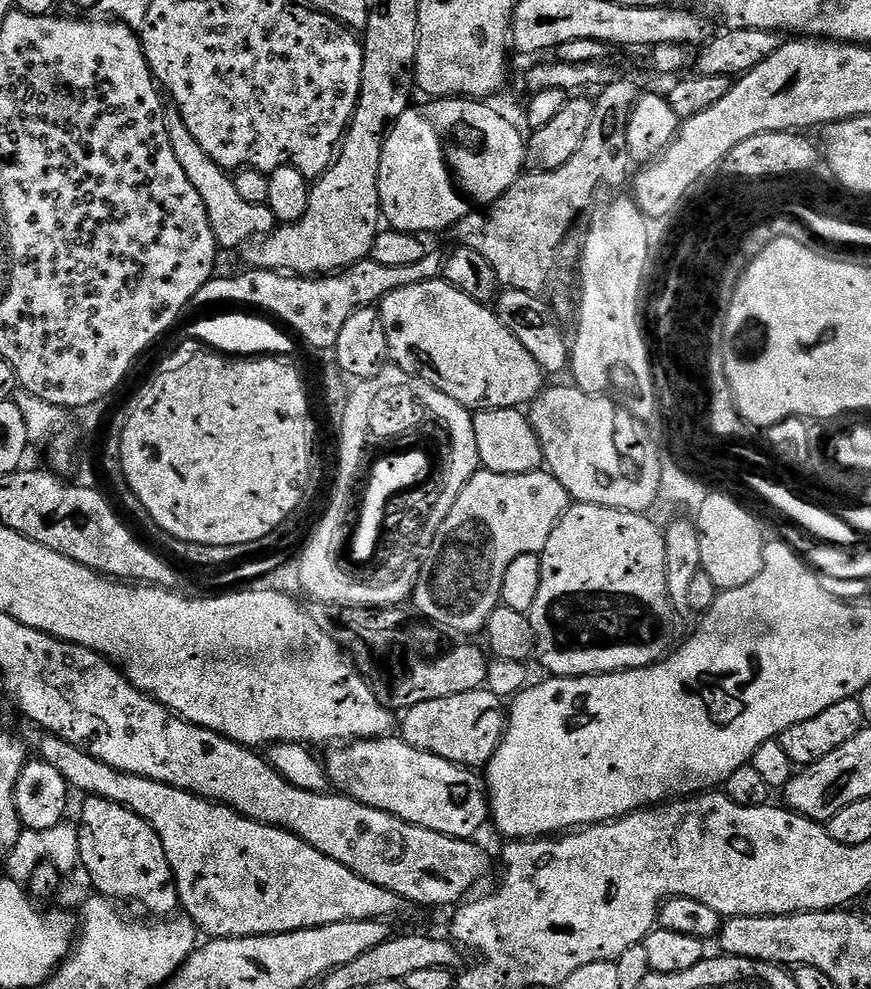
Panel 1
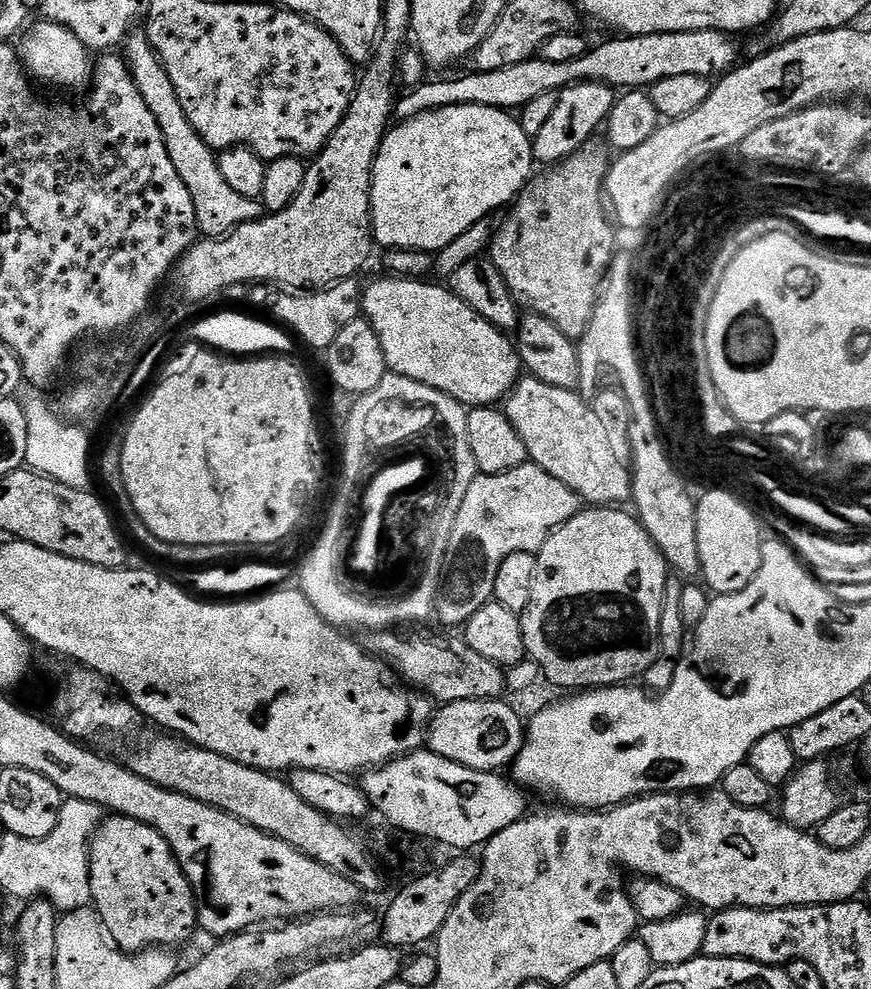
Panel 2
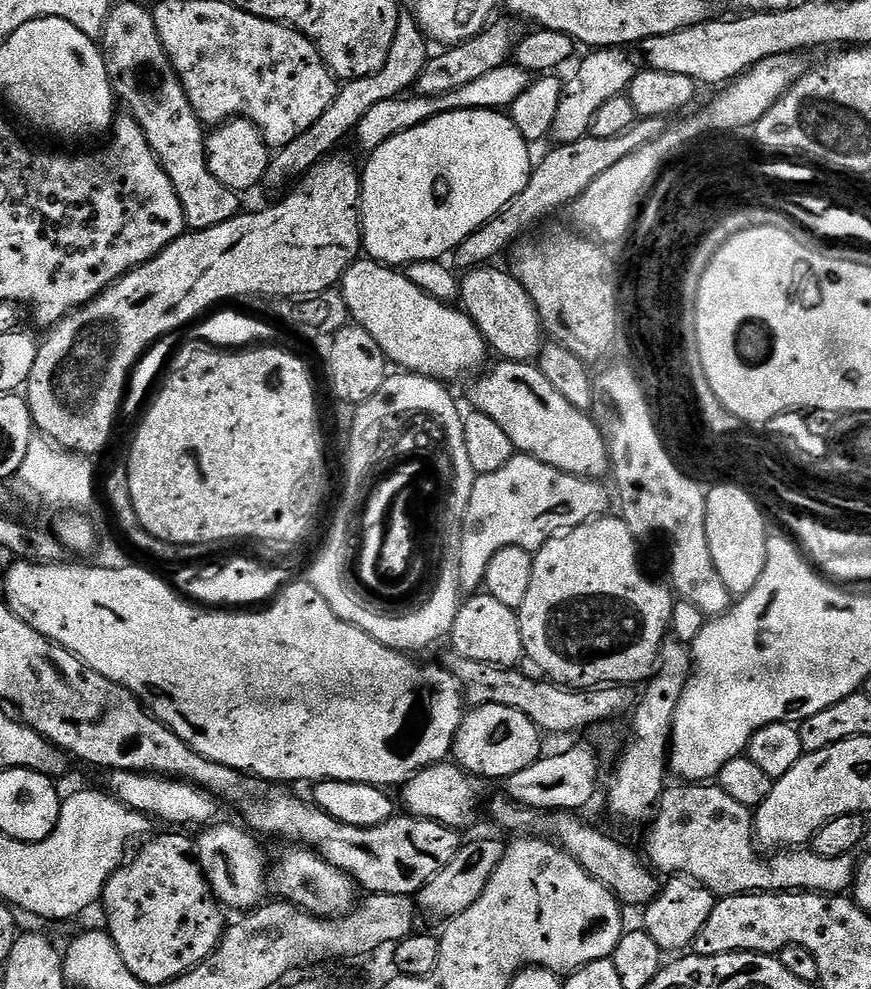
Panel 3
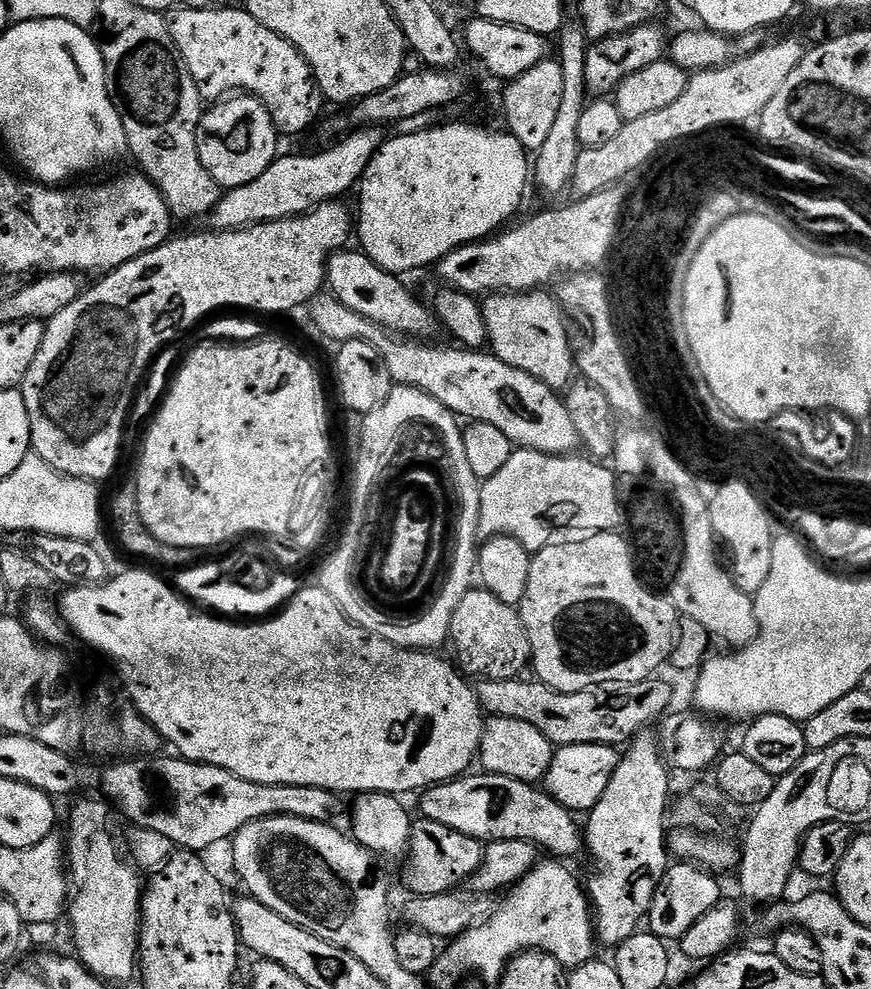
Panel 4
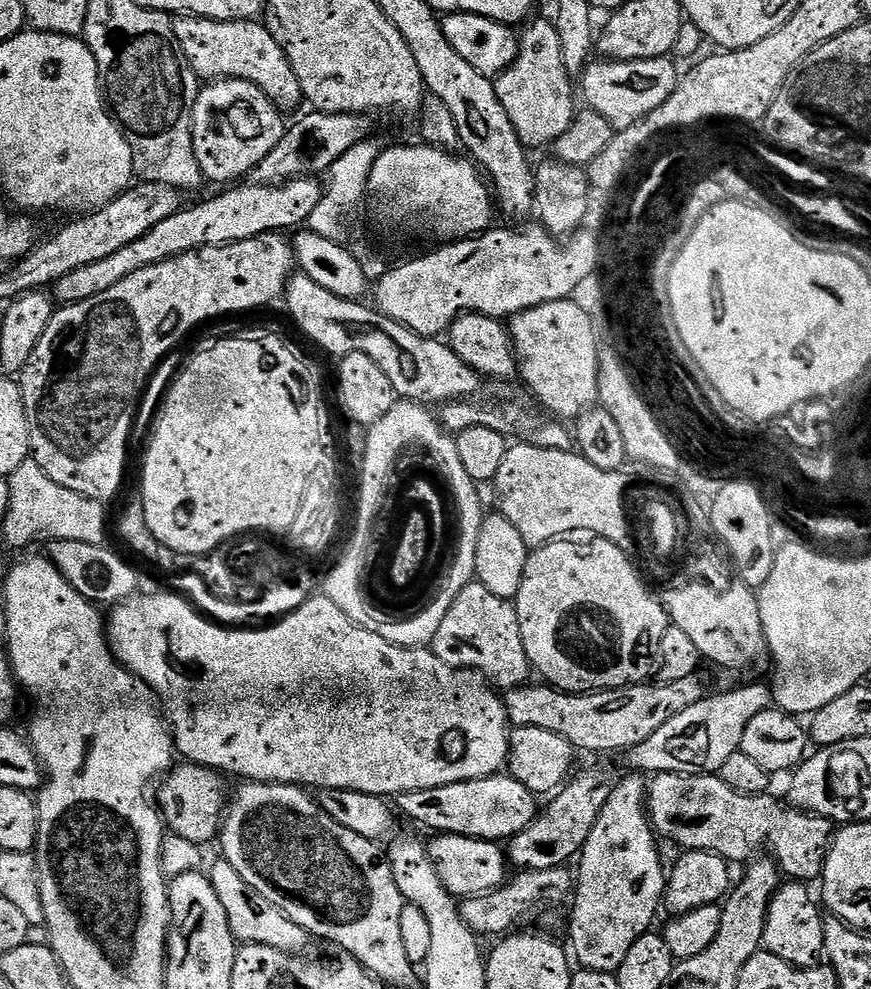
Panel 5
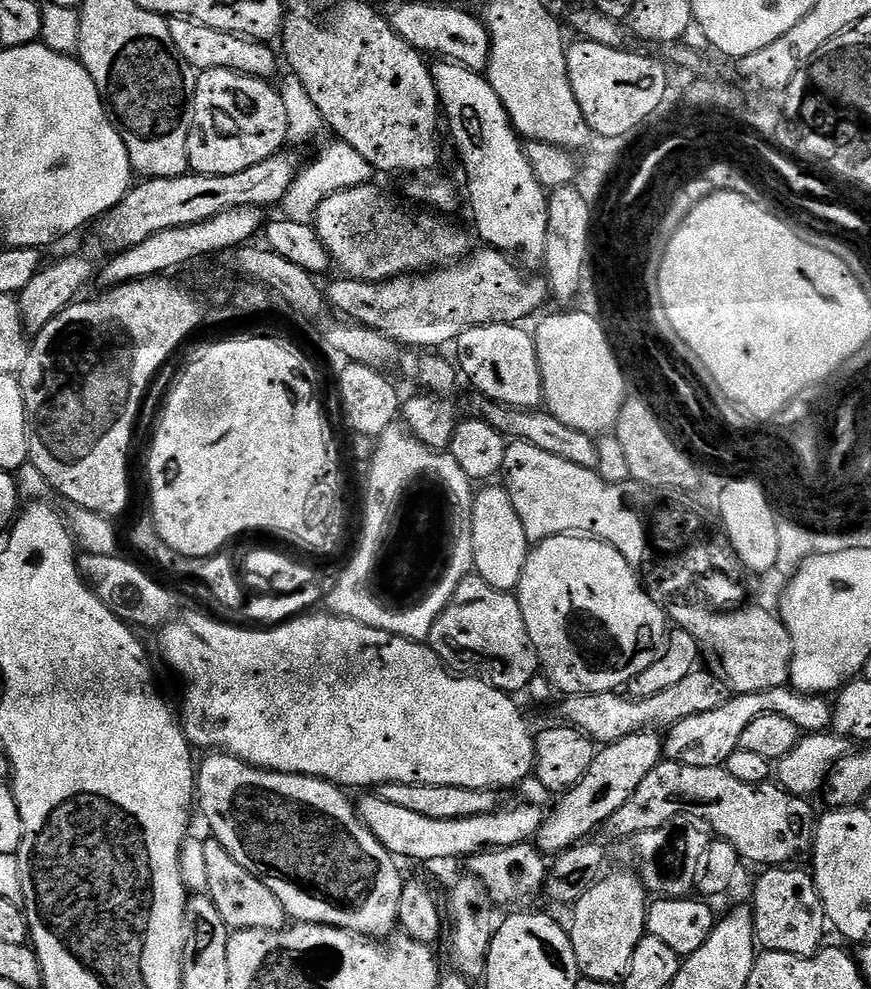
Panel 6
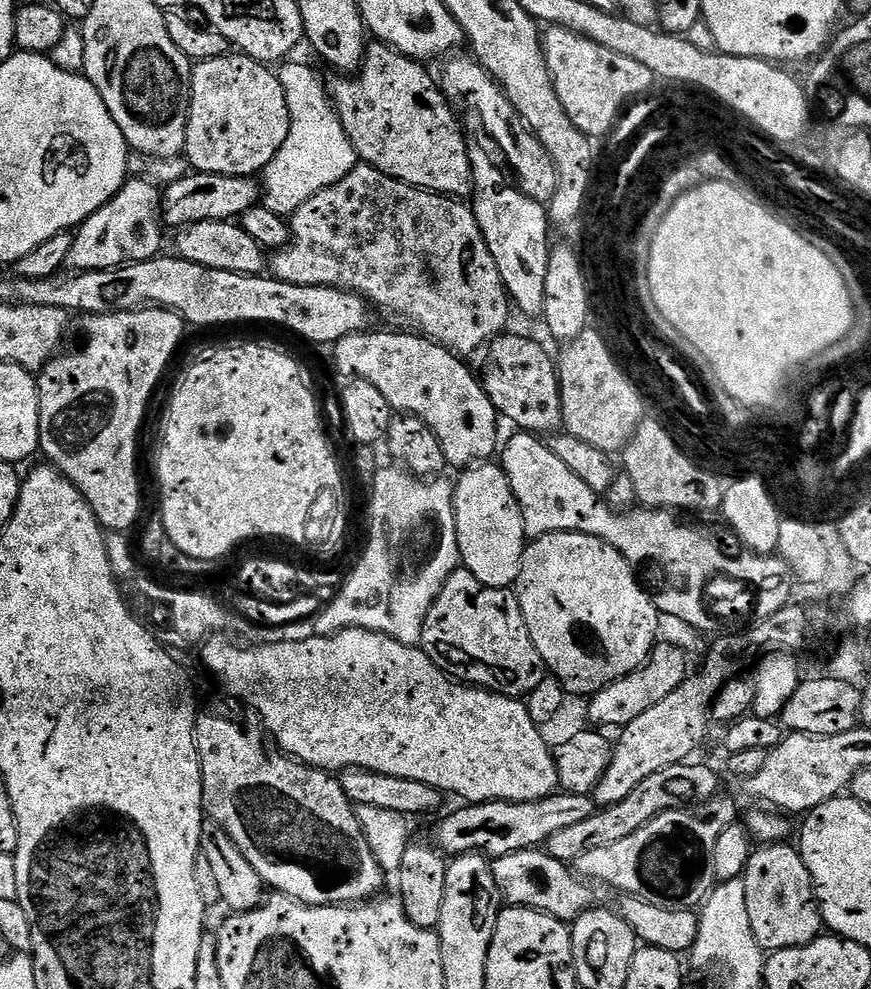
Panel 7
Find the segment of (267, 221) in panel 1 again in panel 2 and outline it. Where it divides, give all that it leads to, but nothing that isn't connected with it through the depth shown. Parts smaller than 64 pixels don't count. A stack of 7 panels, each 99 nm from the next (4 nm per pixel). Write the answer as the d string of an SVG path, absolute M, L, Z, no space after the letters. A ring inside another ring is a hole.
M133 31L122 45L122 55L128 62L128 69L132 72L142 98L146 98L146 106L150 106L162 130L170 162L174 162L174 170L178 170L182 182L186 182L186 190L190 190L190 198L194 198L194 214L199 235L218 240L238 226L263 220L266 215L264 205L259 200L238 194L227 184L226 178L222 178L217 153L200 137L198 130L190 126L190 118L186 118L186 110L182 110L182 102L178 102L174 82L170 82L170 74L166 74L147 35L143 31Z

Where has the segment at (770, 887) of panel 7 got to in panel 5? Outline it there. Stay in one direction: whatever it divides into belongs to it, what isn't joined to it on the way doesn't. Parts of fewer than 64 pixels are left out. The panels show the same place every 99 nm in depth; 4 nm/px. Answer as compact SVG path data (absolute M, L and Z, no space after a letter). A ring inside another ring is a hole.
M784 882L772 895L772 901L766 914L763 951L790 962L795 968L814 968L825 959L824 922L821 905L807 892L800 882Z

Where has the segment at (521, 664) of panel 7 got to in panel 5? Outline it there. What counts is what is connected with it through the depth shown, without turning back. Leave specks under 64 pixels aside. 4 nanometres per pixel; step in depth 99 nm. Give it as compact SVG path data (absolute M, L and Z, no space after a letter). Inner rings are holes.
M479 582L468 584L462 594L454 598L454 606L446 610L446 618L442 618L442 626L438 626L430 650L452 668L480 673L500 690L519 688L530 680L530 665L526 646L522 646L515 603L490 594Z

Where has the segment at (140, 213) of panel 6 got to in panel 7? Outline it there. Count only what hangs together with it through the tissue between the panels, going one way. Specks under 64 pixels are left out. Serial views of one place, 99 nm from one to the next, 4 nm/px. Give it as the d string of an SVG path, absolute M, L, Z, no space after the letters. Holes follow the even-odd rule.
M196 172L181 178L178 182L169 184L162 192L162 220L172 230L185 228L187 224L197 224L207 220L235 221L246 214L246 210L257 207L262 200L262 188L251 176L219 176L209 172Z

